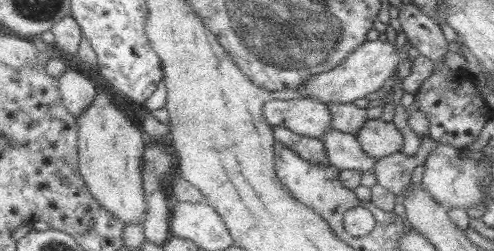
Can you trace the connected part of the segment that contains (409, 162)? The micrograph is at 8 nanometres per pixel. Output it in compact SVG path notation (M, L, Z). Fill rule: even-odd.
M427 136L413 157L396 152L391 156L376 159L372 171L375 173L377 182L397 196L399 201L403 200L408 186L412 184L411 173L417 166L425 164L427 155L435 148L436 144L437 141Z

